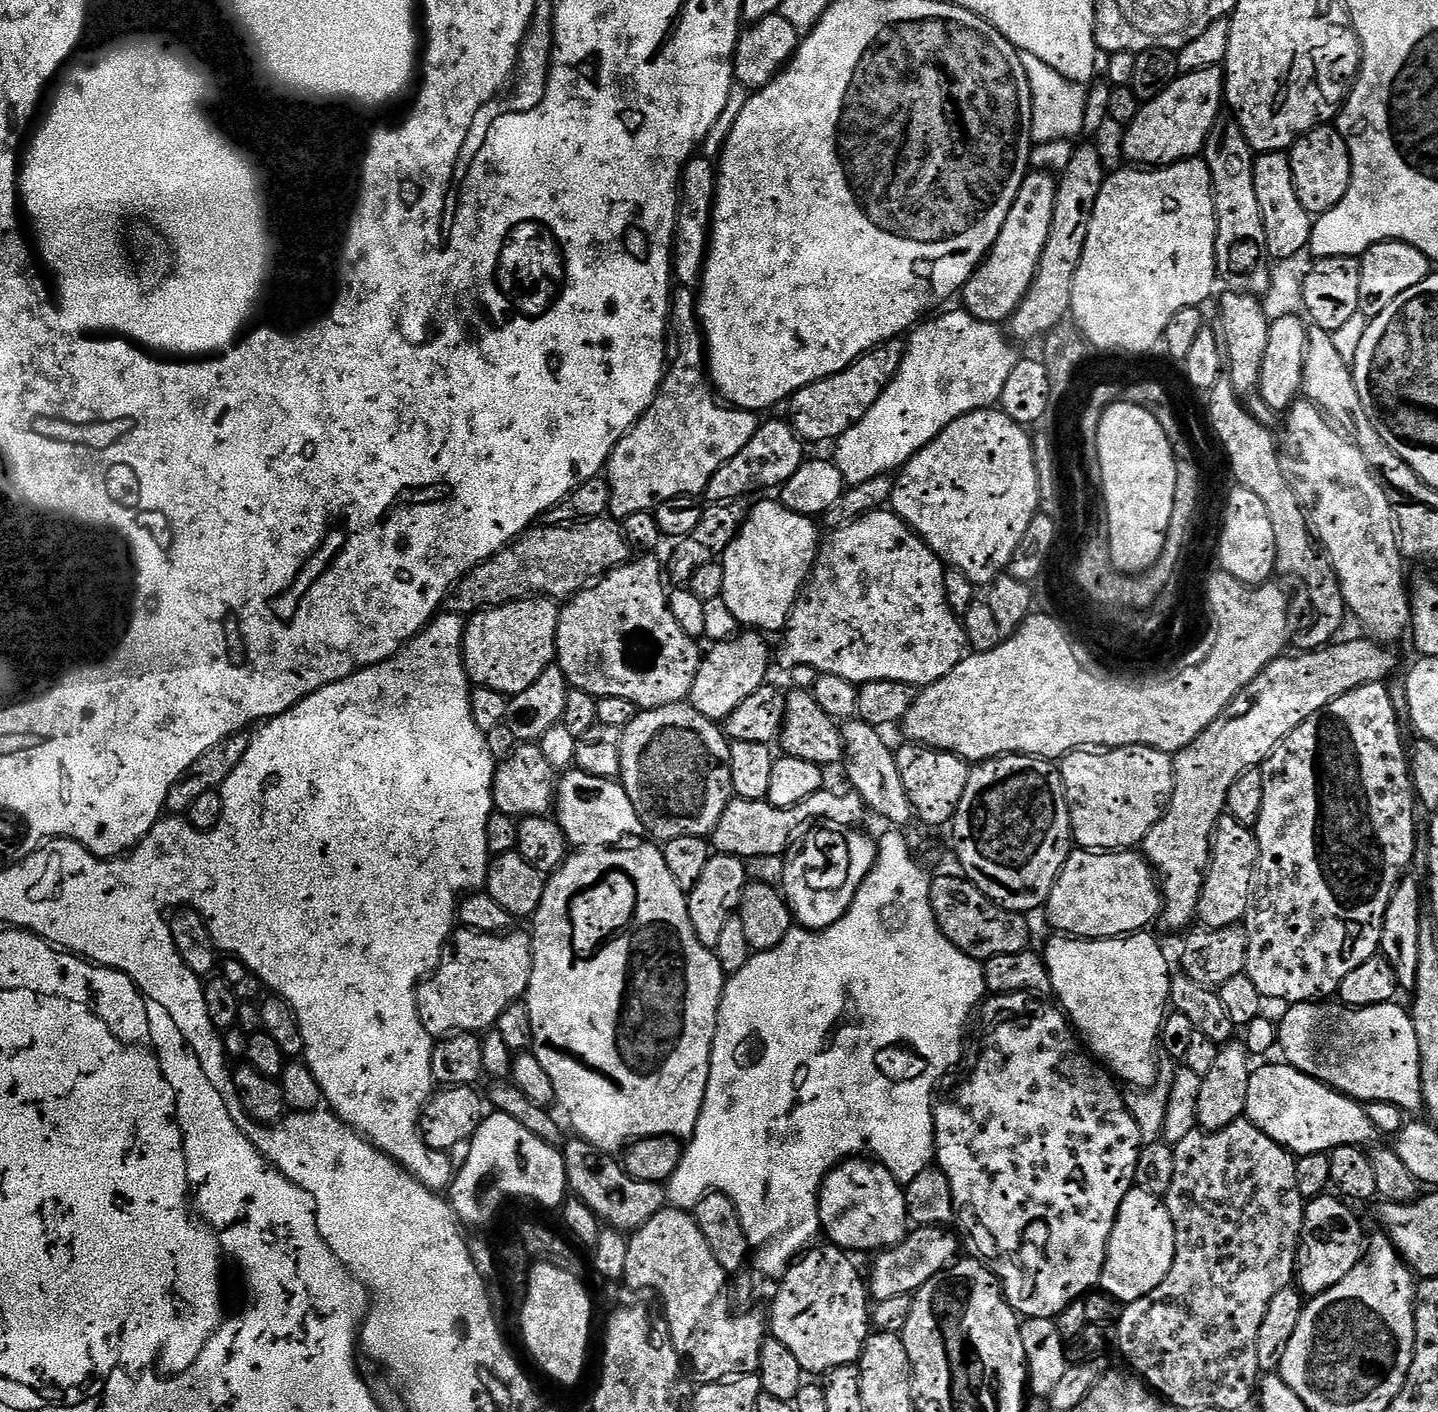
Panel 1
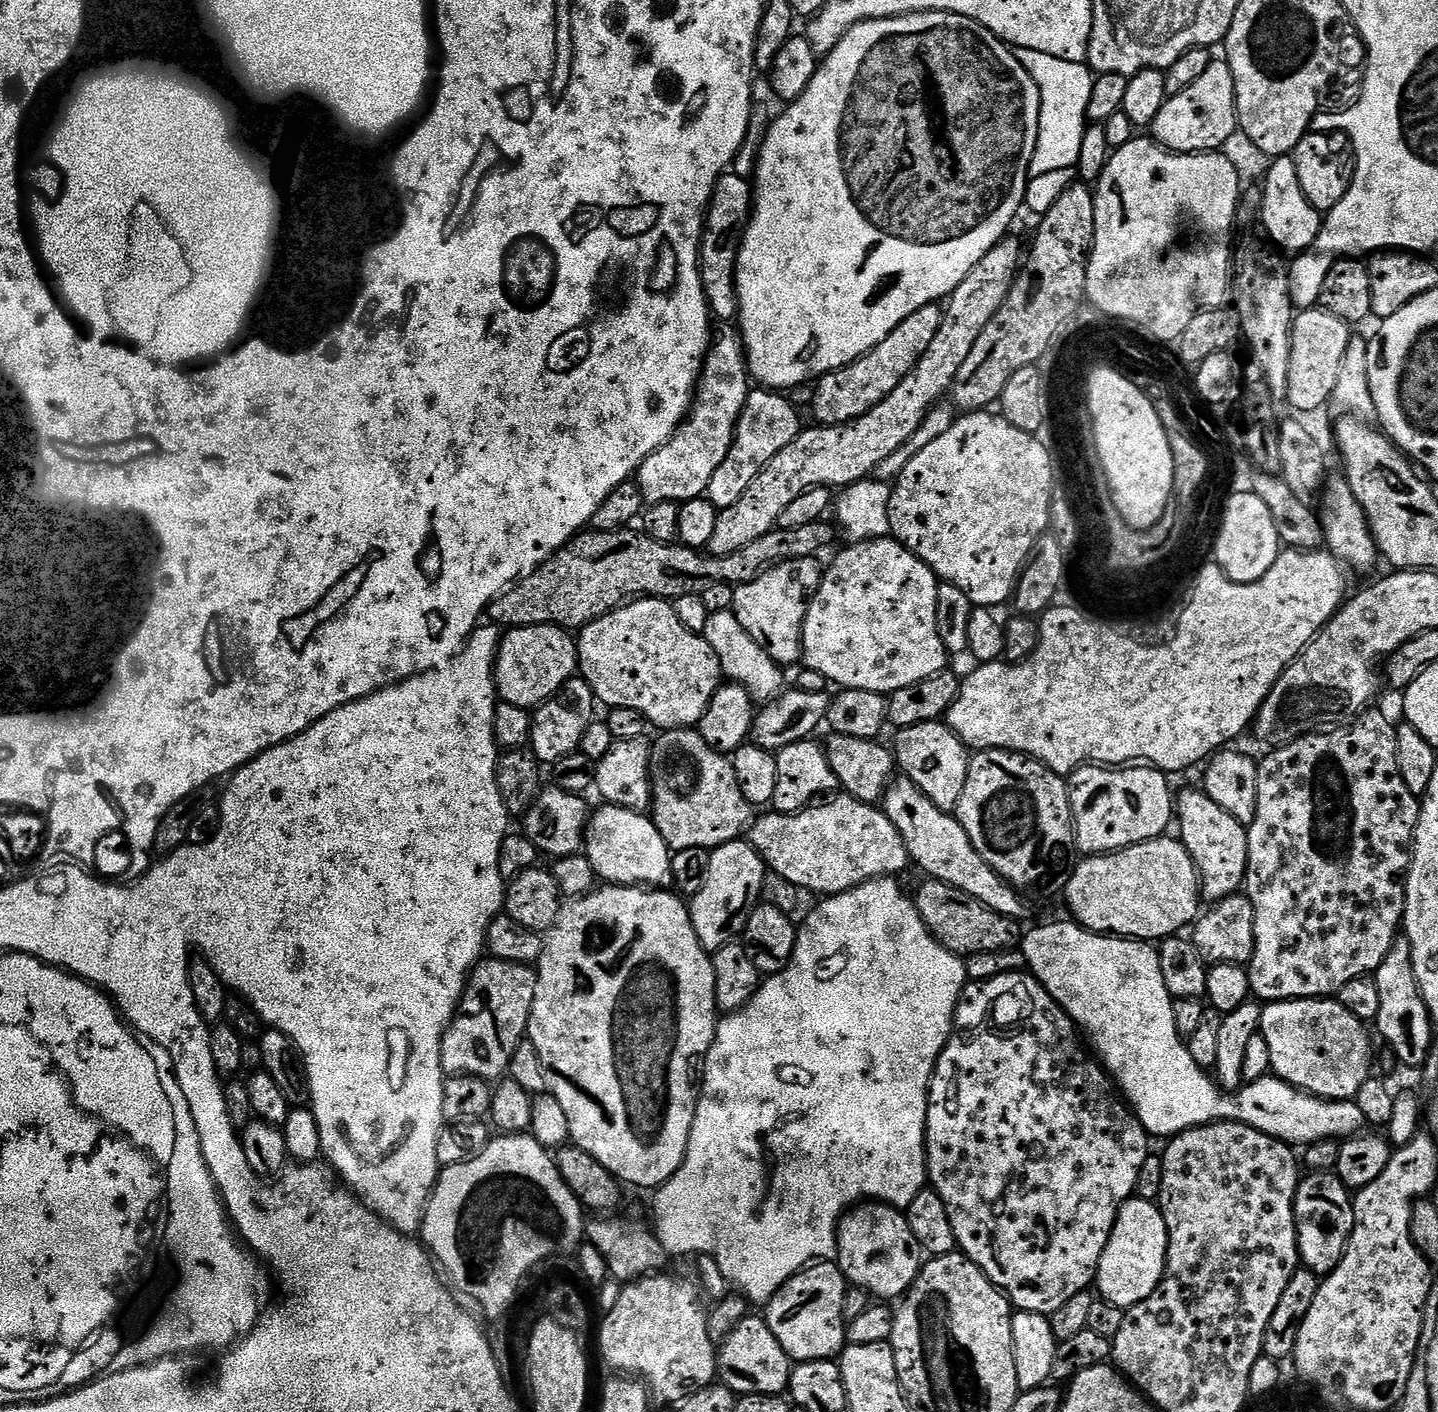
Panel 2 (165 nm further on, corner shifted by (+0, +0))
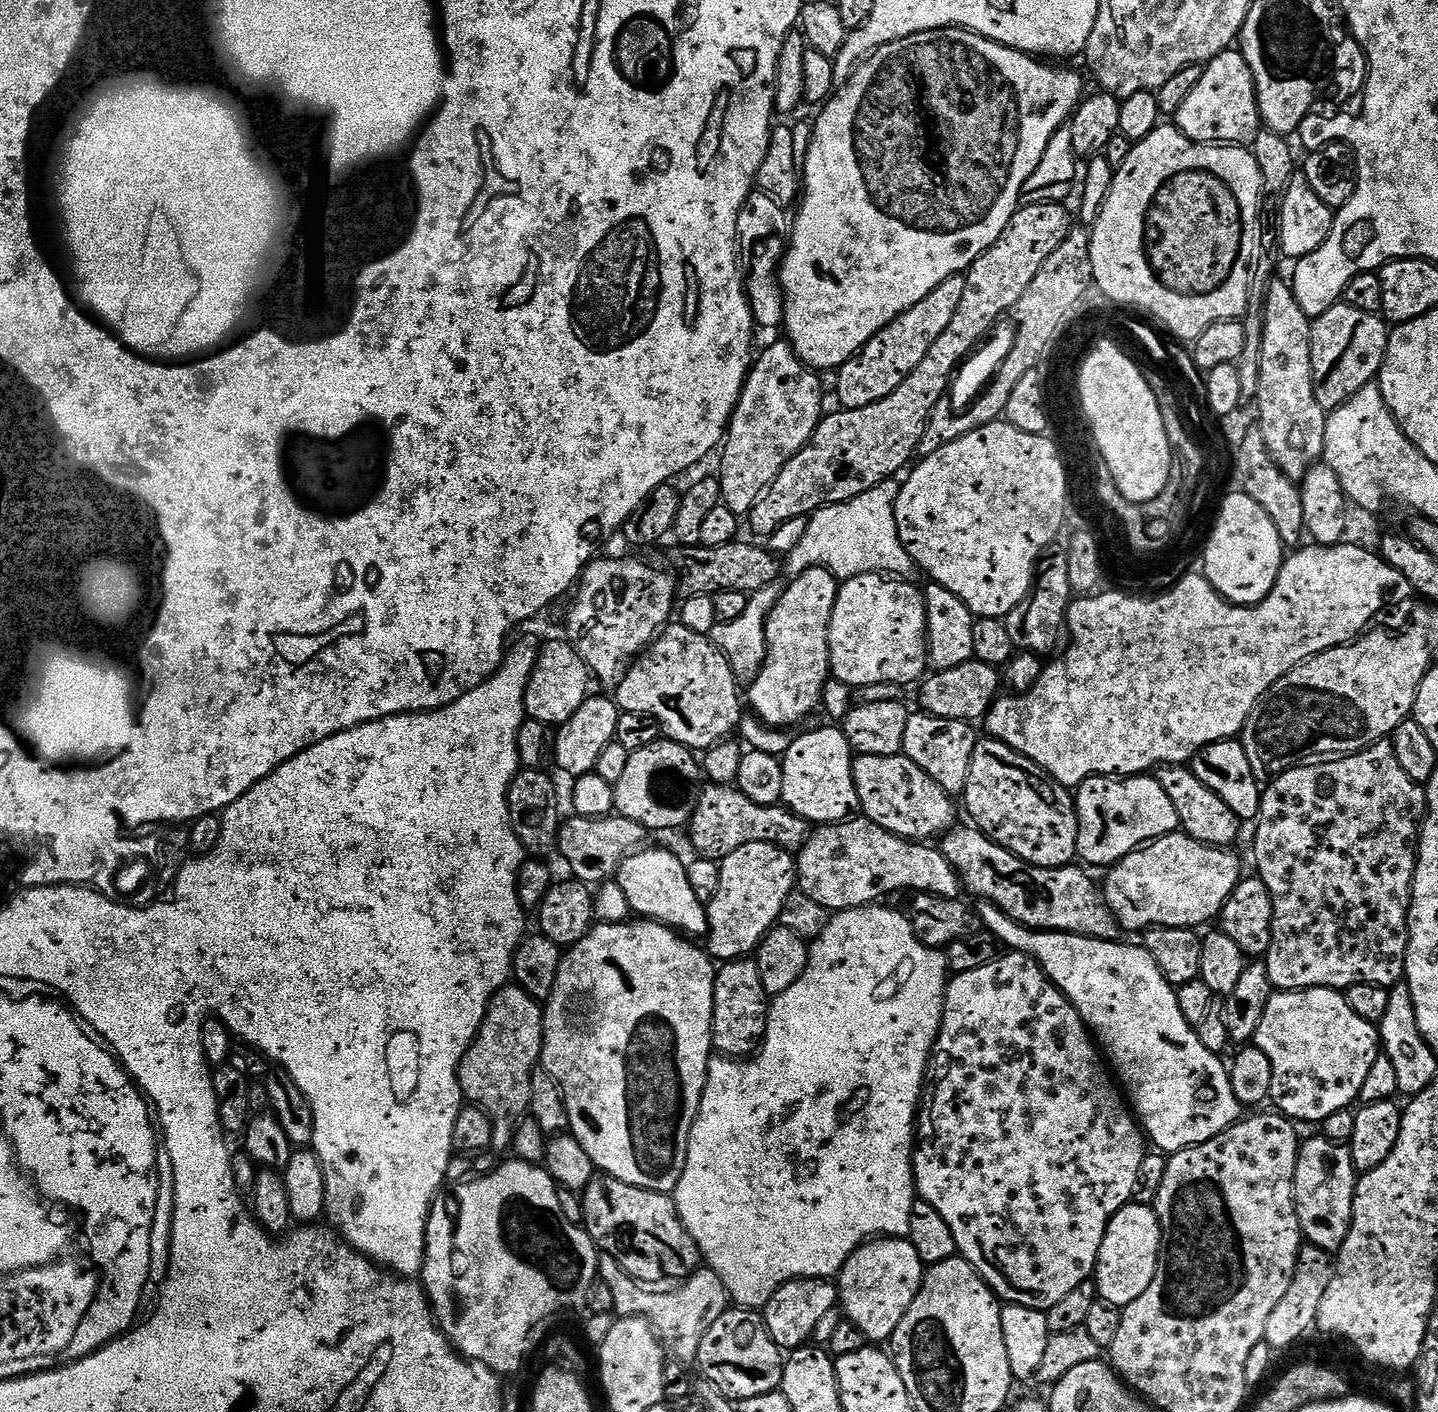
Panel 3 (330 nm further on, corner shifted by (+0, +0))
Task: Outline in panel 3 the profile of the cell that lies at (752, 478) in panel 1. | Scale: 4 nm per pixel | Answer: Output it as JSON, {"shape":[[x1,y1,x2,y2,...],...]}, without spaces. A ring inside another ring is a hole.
{"shape":[[780,338,769,348,759,349,758,355,748,369,748,377,744,380,744,389,738,398,736,408,732,412,732,421,728,423,728,431,722,441,720,456,720,498,724,505,738,517,747,517,752,508,762,498,765,490,772,485,774,478,782,474,782,466,798,454,810,442,814,430,825,415,824,399,826,393,821,384,821,377,796,357,796,351,787,339]]}

